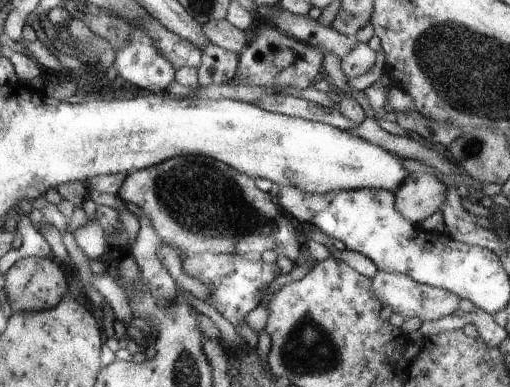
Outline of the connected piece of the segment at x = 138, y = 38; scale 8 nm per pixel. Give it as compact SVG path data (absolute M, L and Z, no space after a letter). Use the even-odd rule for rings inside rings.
M131 26L131 36L116 50L115 70L129 84L151 93L166 93L165 88L176 80L177 68L157 50L143 28Z

